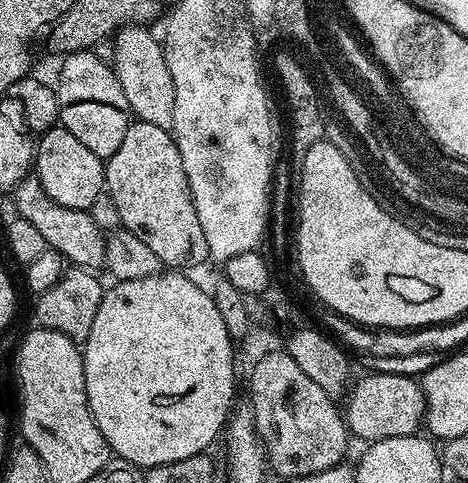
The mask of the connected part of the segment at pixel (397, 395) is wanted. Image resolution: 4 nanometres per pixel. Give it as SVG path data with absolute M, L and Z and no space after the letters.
M364 373L360 380L351 384L347 392L348 404L342 412L349 432L365 444L377 443L386 437L415 435L424 427L424 391L410 375L390 373Z

